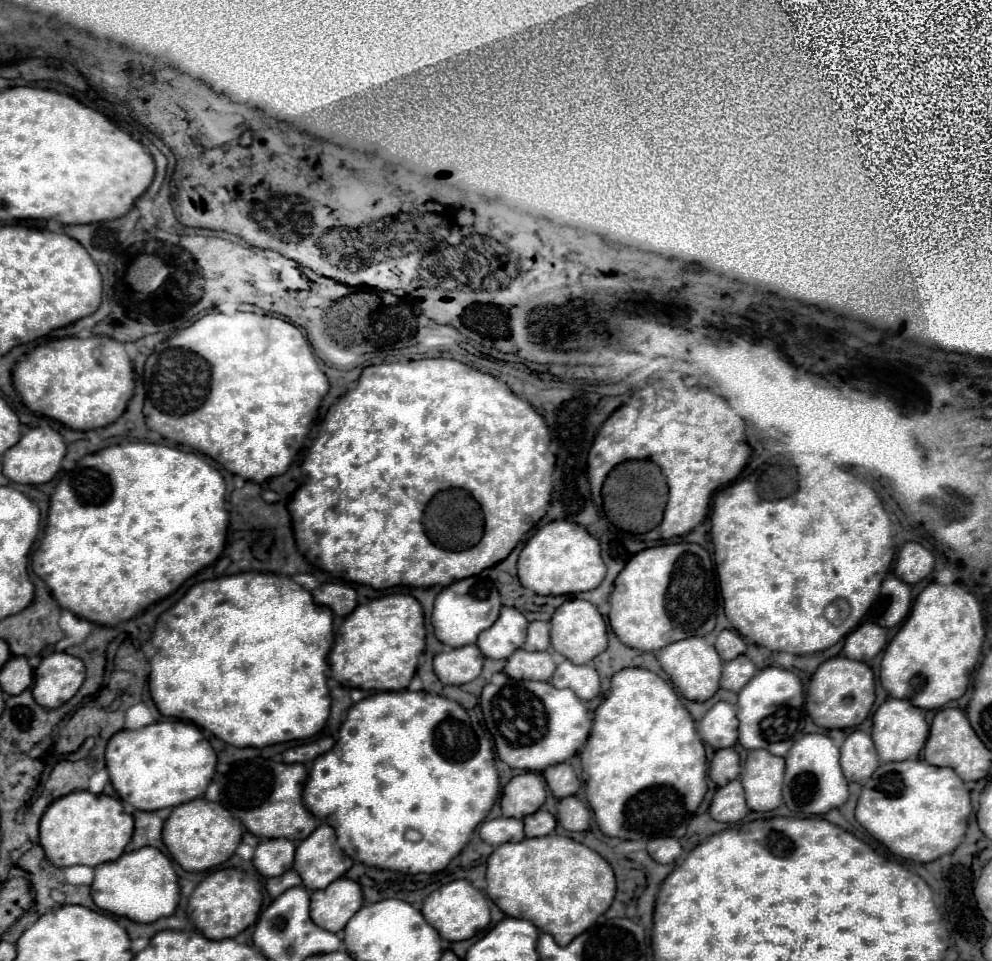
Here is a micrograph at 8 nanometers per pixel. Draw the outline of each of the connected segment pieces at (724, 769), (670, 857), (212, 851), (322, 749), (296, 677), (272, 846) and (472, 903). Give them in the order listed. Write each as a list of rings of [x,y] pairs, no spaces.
[[[733,748],[717,750],[711,766],[709,766],[709,778],[717,786],[725,786],[727,782],[735,780],[739,776],[739,754]]]
[[[657,838],[647,844],[647,852],[659,864],[671,864],[677,856],[681,856],[681,844],[677,838]]]
[[[195,798],[193,802],[185,802],[173,808],[171,816],[165,820],[163,826],[163,842],[173,860],[183,870],[203,872],[227,862],[233,856],[235,848],[239,846],[243,832],[245,832],[243,824],[235,820],[231,812],[225,810],[221,804],[209,802],[205,798]]]
[[[323,736],[323,738],[317,738],[317,740],[311,740],[311,742],[305,742],[305,744],[297,744],[289,750],[283,752],[283,762],[291,764],[291,762],[311,762],[315,760],[317,756],[329,752],[333,748],[335,740],[331,736]]]
[[[239,572],[233,576],[220,576],[205,582],[195,584],[173,608],[163,612],[155,624],[151,644],[155,646],[155,654],[151,658],[151,674],[149,674],[149,690],[151,698],[157,704],[163,716],[185,718],[195,722],[201,728],[211,730],[219,740],[231,746],[271,746],[291,740],[307,740],[319,734],[329,718],[331,698],[327,688],[327,654],[333,644],[333,612],[327,606],[319,606],[311,592],[299,586],[289,576],[263,572]]]
[[[285,838],[263,840],[255,848],[253,864],[261,876],[277,876],[293,868],[293,854],[295,844]]]
[[[455,880],[455,882],[449,882],[449,884],[437,888],[435,892],[431,892],[423,902],[421,914],[441,934],[441,938],[445,938],[449,942],[469,940],[477,932],[481,932],[489,926],[489,904],[487,904],[483,892],[477,890],[475,886],[471,886],[471,882],[467,882],[467,880]]]

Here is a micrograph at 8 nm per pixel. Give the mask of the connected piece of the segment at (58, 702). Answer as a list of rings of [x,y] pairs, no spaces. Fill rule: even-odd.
[[[53,652],[35,668],[33,698],[43,708],[59,708],[71,700],[85,680],[85,666],[79,658]]]

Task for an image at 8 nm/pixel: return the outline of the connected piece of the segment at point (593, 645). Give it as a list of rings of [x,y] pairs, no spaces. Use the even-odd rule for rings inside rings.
[[[581,598],[563,602],[551,618],[551,646],[555,652],[577,664],[589,664],[607,648],[607,624],[599,610]]]

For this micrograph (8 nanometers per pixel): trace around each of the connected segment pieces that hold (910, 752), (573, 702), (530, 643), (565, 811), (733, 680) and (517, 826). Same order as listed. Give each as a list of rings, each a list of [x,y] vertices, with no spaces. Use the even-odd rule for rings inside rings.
[[[887,698],[873,714],[871,736],[877,746],[877,754],[881,762],[897,762],[897,760],[909,760],[911,756],[919,756],[921,748],[925,746],[927,734],[929,734],[929,726],[925,722],[923,710],[913,706],[909,700]]]
[[[511,680],[505,684],[487,684],[481,694],[481,710],[489,732],[493,734],[499,758],[519,770],[543,772],[545,766],[567,762],[591,730],[591,714],[583,700],[571,690],[557,690],[549,682]]]
[[[531,622],[527,628],[525,650],[549,650],[549,622]]]
[[[569,796],[557,802],[557,820],[569,832],[579,832],[589,828],[591,812],[577,796]]]
[[[737,656],[733,662],[725,662],[721,688],[739,692],[755,674],[755,666],[747,656]]]
[[[503,816],[483,822],[479,834],[481,834],[483,842],[487,842],[491,846],[499,846],[505,842],[521,842],[525,838],[523,822],[515,820],[515,818],[503,818]]]

